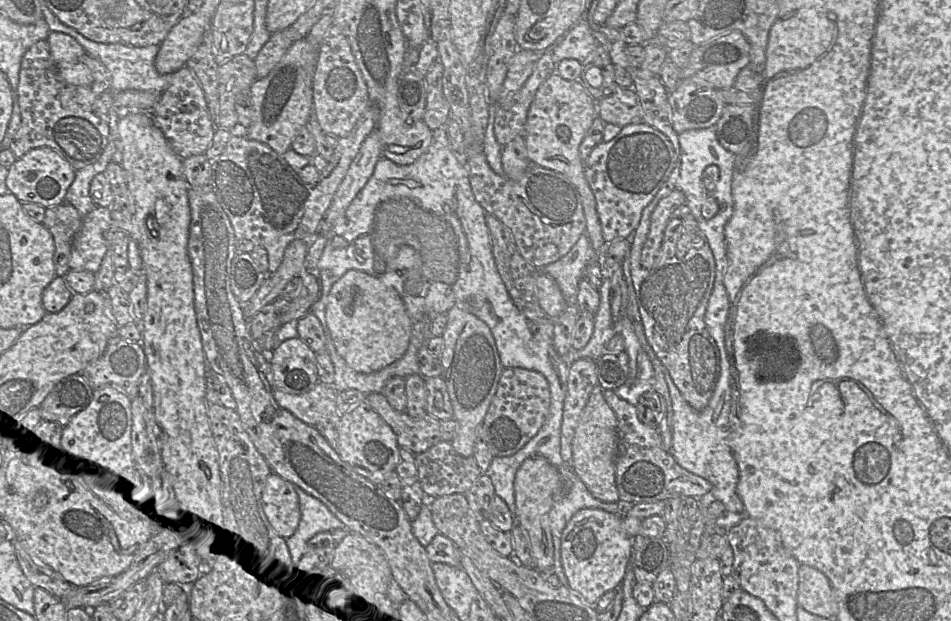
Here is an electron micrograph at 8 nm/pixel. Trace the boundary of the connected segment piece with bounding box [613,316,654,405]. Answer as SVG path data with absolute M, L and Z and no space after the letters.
M627 316L620 317L616 318L615 327L624 340L629 371L626 381L613 391L620 398L636 405L642 393L654 390L654 369L634 332L633 320Z

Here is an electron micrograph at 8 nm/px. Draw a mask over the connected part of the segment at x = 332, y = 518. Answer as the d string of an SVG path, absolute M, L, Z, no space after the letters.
M295 486L300 504L300 522L294 534L285 540L289 554L297 562L305 544L319 532L344 528L343 523L319 499Z

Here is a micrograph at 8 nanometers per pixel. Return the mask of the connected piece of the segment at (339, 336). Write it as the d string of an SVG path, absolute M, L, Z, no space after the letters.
M359 270L347 271L332 285L325 318L337 353L360 373L377 371L399 359L411 338L412 322L400 296L380 279Z

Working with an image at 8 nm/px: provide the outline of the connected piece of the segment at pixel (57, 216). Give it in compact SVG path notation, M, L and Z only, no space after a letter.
M68 202L46 208L42 224L51 233L55 245L54 264L57 276L63 277L70 270L69 261L73 240L79 231L82 218Z

